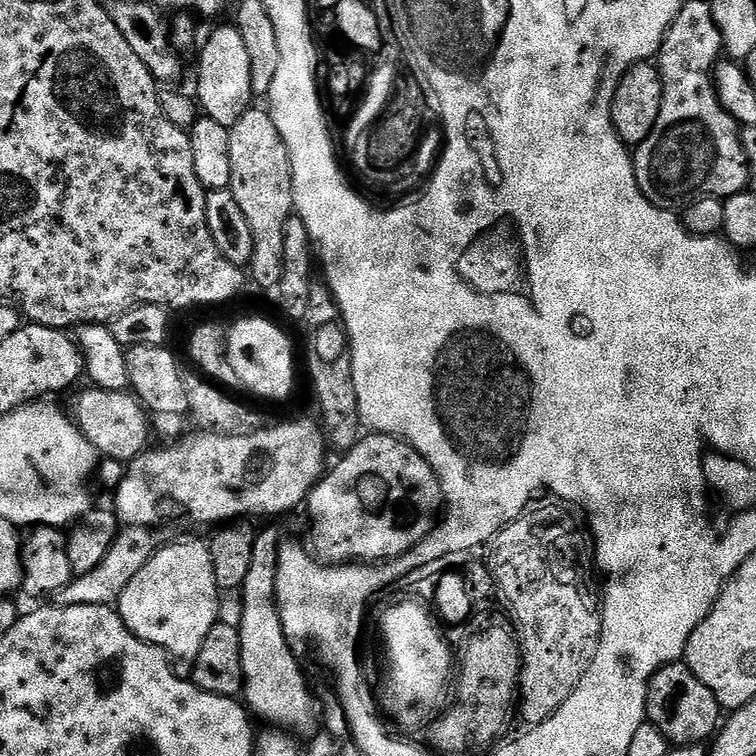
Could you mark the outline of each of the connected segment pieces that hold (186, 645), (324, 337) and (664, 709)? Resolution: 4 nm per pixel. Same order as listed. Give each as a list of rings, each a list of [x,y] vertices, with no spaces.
[[[192,540],[189,544],[165,543],[134,574],[118,601],[118,611],[124,625],[147,644],[162,648],[177,663],[177,676],[191,677],[192,661],[198,658],[206,634],[218,623],[220,589],[216,587],[212,573],[209,545]]]
[[[313,283],[306,298],[306,322],[308,338],[306,340],[306,360],[320,408],[320,424],[325,441],[343,454],[352,449],[362,434],[358,398],[355,393],[351,357],[348,357],[348,333],[344,318],[336,300],[329,291],[327,283]]]
[[[684,662],[665,664],[652,675],[644,711],[647,723],[657,728],[672,746],[703,745],[715,737],[722,723],[720,703]]]

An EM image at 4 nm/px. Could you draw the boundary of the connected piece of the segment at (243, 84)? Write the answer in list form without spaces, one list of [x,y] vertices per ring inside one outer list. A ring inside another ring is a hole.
[[[234,26],[228,28],[216,28],[208,36],[208,41],[204,44],[204,49],[200,52],[200,69],[196,72],[196,92],[194,91],[195,99],[198,101],[199,107],[202,109],[203,115],[214,118],[214,122],[222,122],[222,126],[231,129],[232,125],[238,122],[238,118],[242,118],[242,114],[247,112],[250,105],[253,103],[254,97],[252,87],[250,86],[250,54],[246,51],[246,42],[242,42],[242,34],[238,34],[238,30]]]

